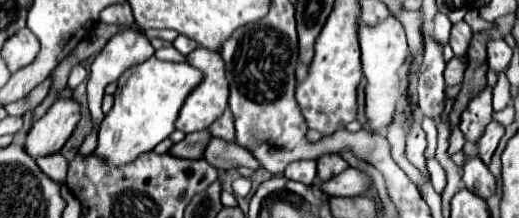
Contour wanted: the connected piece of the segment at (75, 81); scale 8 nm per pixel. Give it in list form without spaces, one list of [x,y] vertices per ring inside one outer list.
[[[75,65],[73,69],[71,69],[71,75],[69,75],[69,89],[75,89],[81,81],[85,81],[87,79],[87,71],[85,71],[85,67],[83,65]]]

